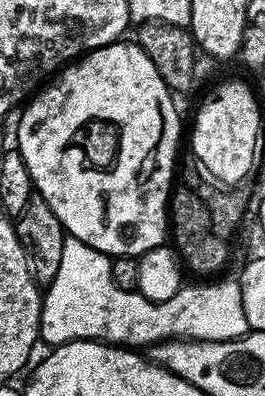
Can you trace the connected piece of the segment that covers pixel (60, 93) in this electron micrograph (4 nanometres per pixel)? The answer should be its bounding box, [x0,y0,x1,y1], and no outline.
[16,42,182,258]

